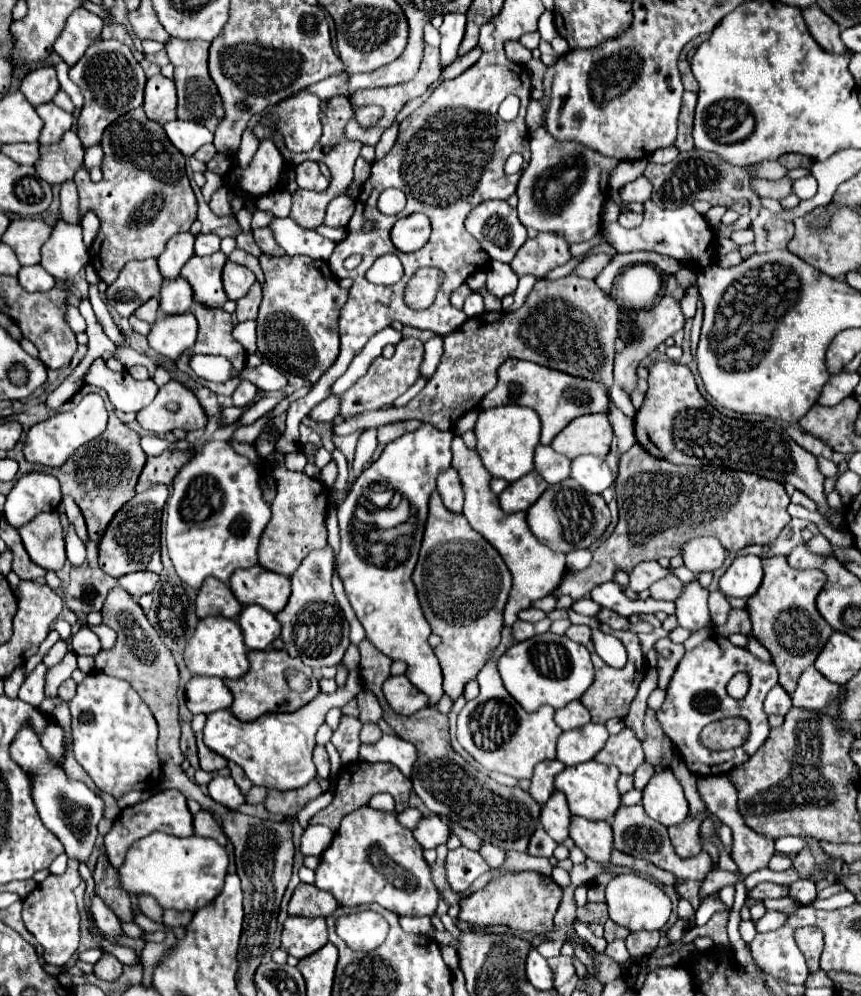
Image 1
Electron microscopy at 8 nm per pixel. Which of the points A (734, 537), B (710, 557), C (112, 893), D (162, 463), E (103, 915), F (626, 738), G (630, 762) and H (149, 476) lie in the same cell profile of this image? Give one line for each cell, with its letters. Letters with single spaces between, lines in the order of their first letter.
A
B
C
D H
E
F G

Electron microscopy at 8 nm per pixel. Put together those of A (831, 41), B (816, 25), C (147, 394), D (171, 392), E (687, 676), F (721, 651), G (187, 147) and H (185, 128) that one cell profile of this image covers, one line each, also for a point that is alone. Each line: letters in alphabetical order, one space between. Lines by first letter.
A B
C
D
E F
G H

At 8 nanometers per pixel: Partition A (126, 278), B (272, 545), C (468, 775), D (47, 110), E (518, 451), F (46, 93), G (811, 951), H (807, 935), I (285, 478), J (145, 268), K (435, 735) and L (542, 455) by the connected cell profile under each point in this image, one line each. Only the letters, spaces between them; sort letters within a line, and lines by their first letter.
A J
B I
C K
D
E
F
G H
L

